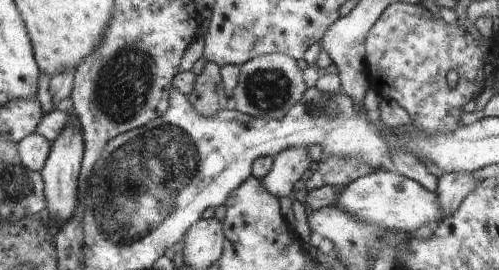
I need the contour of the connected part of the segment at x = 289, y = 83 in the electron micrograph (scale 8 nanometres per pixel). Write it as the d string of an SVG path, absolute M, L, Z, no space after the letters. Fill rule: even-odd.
M282 53L255 56L249 63L241 66L238 83L232 91L232 107L251 117L282 119L288 113L288 109L294 107L307 91L303 75L297 61Z

